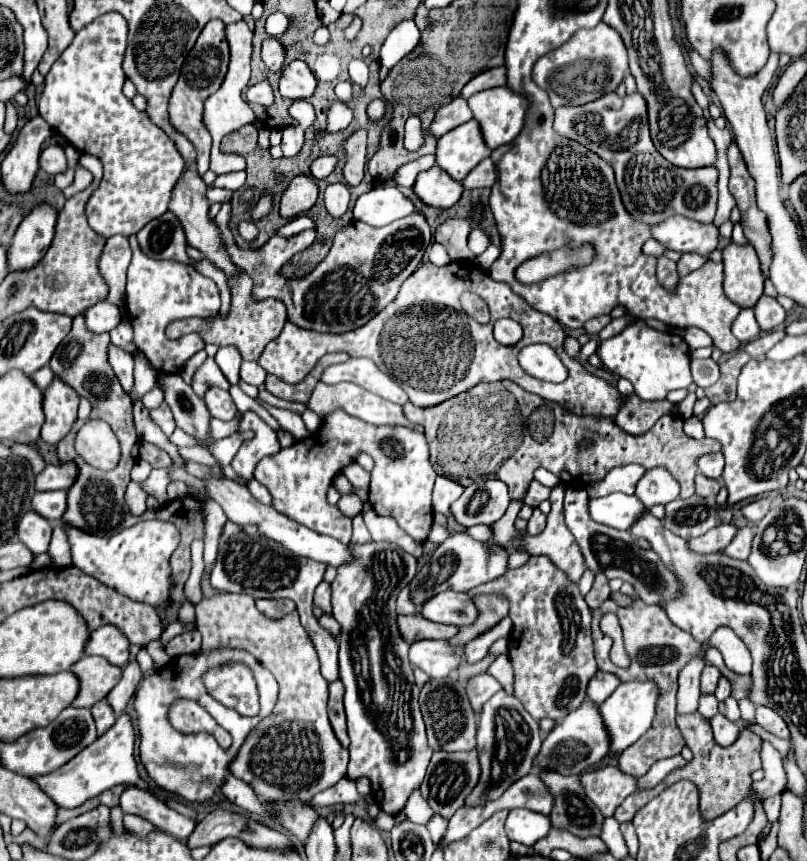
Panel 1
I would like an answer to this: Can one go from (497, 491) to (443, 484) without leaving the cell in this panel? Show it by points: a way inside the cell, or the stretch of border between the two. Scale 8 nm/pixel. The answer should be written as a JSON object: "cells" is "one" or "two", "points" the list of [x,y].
{"cells":"two","points":[[450,514],[449,509],[451,503],[453,503],[453,501],[456,501],[464,493],[466,486]]}

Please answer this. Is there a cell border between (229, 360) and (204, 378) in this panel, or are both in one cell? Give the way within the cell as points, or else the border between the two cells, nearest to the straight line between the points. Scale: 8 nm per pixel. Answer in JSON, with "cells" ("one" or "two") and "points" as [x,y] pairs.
{"cells":"two","points":[[215,357],[215,361],[219,364],[220,370],[222,370],[224,376],[228,379],[228,382],[231,385]]}

